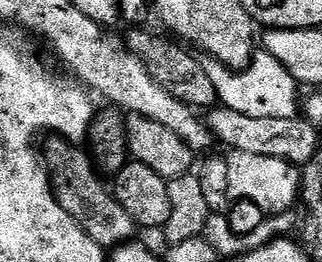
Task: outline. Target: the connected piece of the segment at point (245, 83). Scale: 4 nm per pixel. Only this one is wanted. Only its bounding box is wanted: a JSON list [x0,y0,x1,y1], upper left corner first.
[207,52,303,119]

